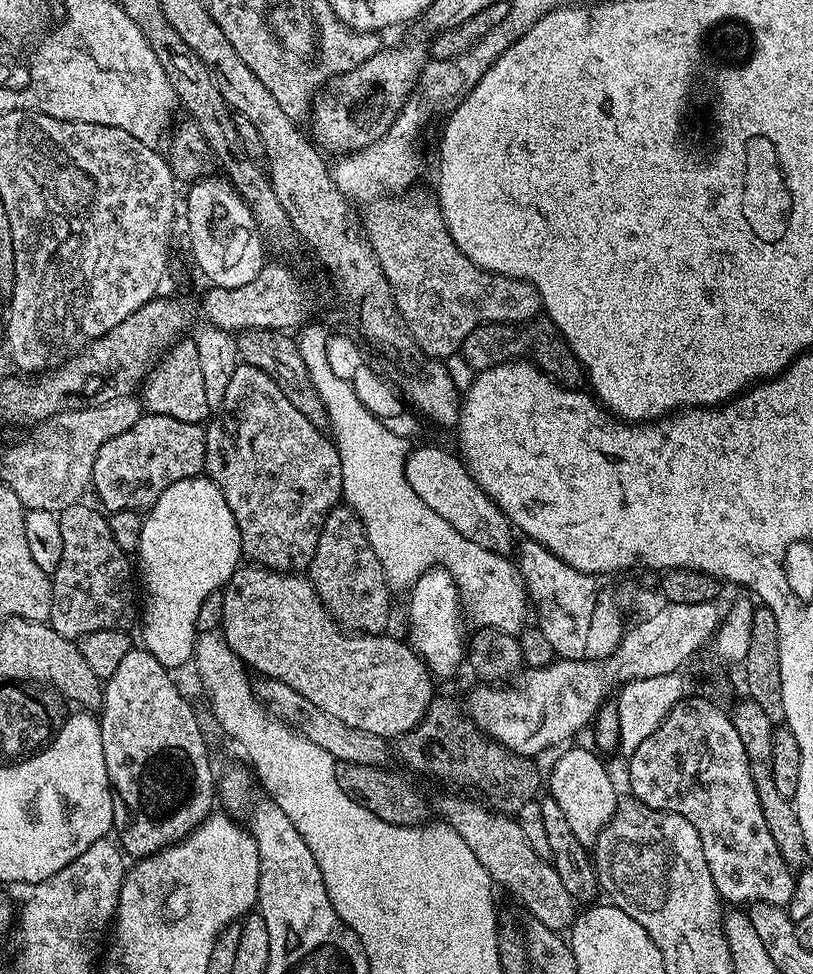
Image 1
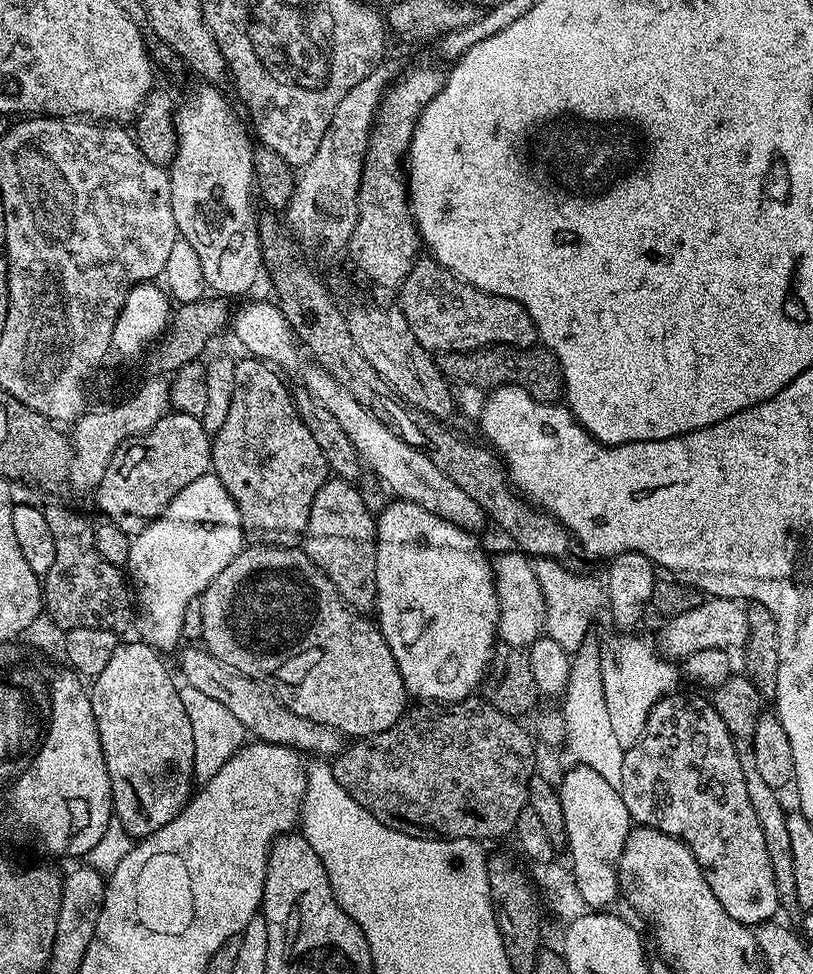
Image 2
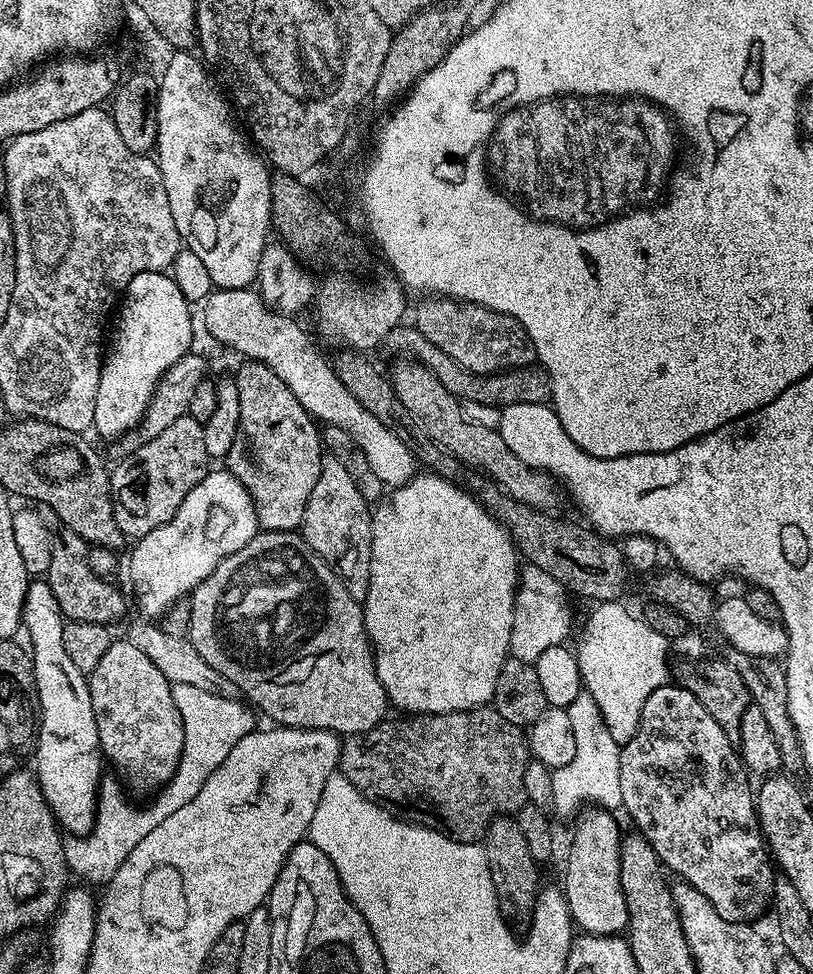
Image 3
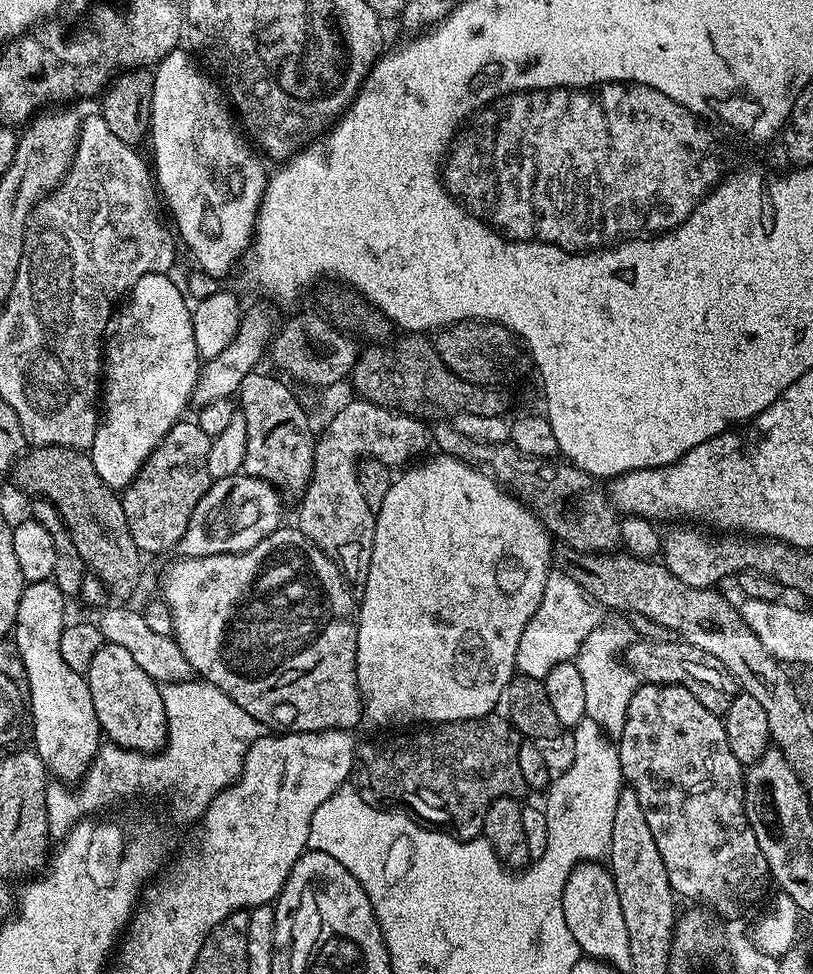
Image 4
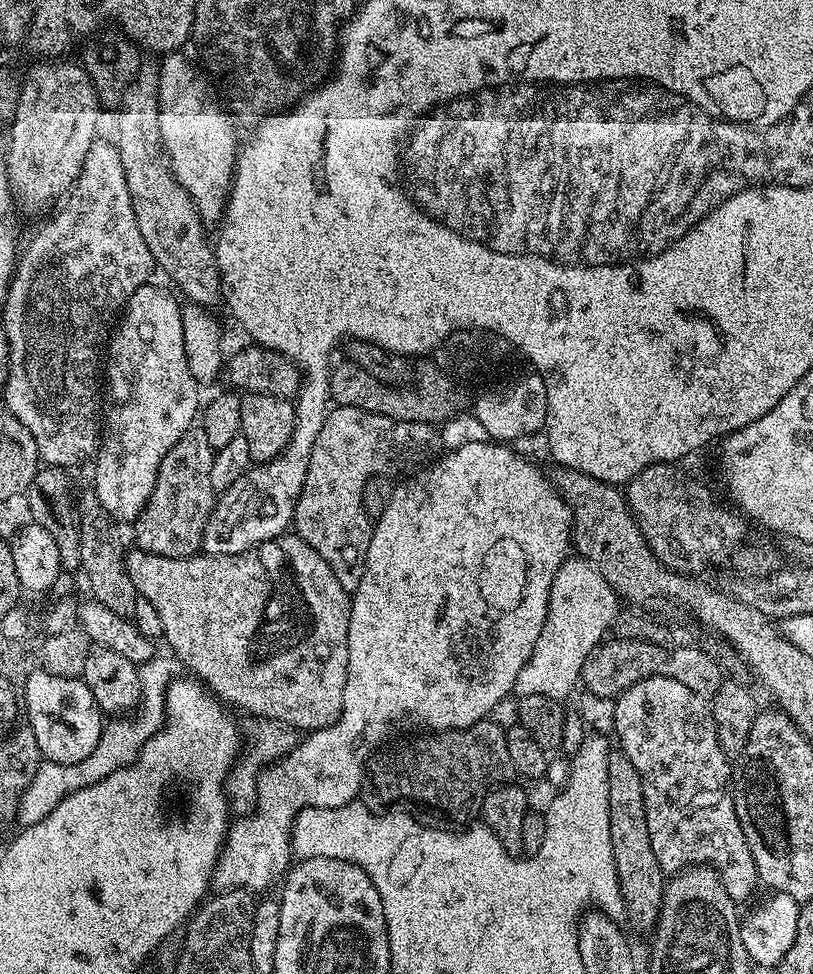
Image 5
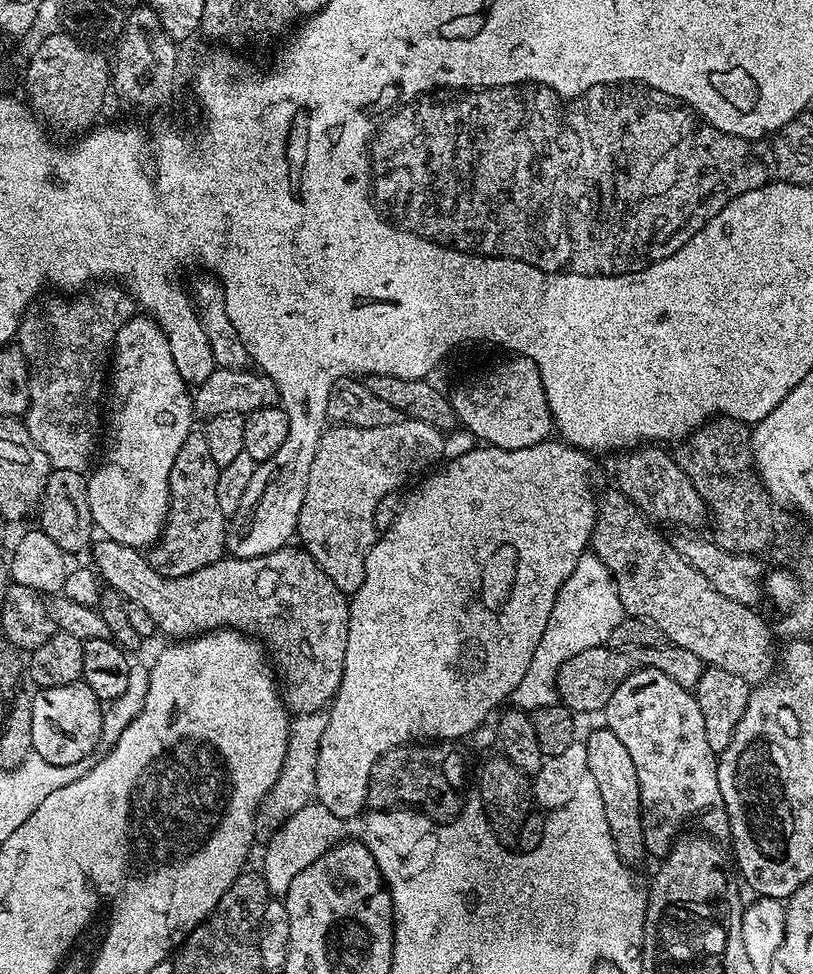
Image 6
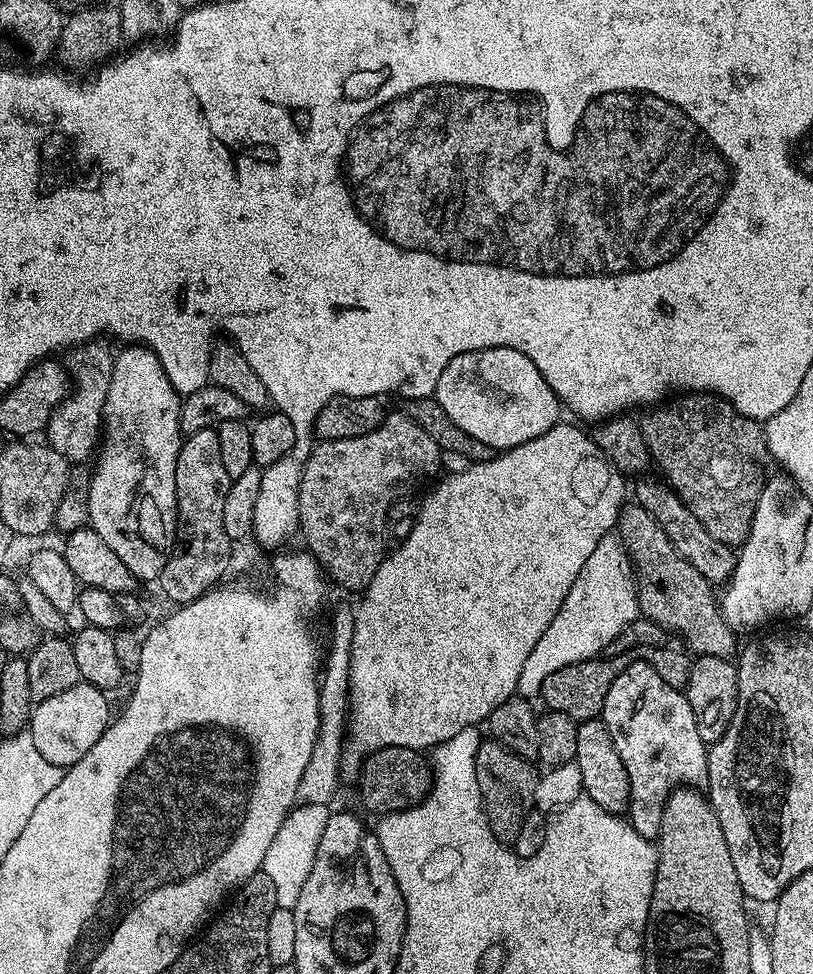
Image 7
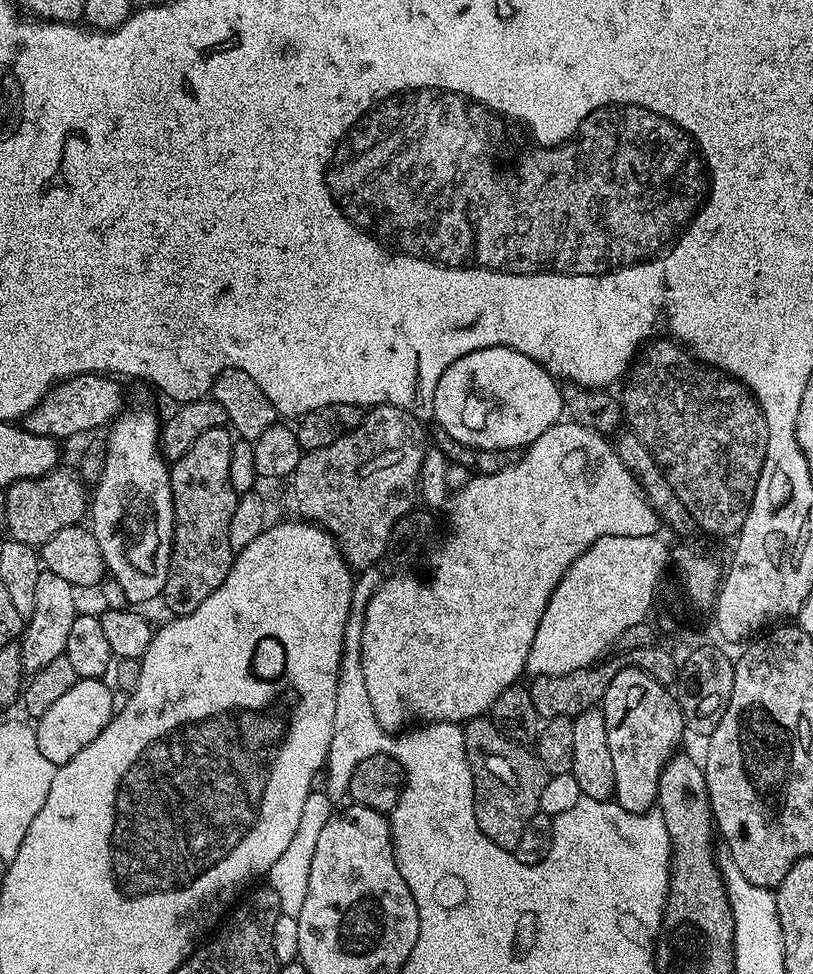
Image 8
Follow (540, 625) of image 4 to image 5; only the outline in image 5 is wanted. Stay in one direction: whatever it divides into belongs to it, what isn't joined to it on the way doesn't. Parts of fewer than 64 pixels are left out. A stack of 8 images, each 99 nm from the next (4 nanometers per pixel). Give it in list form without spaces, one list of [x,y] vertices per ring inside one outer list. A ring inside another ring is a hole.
[[[564,559],[550,586],[548,613],[542,626],[542,634],[538,634],[538,642],[530,658],[518,674],[515,695],[522,697],[542,694],[551,700],[563,701],[564,695],[575,684],[581,683],[580,672],[584,668],[584,659],[600,647],[609,635],[617,611],[616,591],[609,586],[606,578],[602,578],[602,574],[598,574],[589,560]]]

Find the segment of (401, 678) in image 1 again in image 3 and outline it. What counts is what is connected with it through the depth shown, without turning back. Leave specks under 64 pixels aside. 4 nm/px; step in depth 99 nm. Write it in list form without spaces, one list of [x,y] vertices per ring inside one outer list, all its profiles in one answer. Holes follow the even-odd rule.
[[[257,531],[256,537],[245,548],[227,556],[198,587],[193,588],[190,593],[187,639],[192,641],[194,650],[198,650],[198,654],[202,654],[202,658],[206,658],[206,662],[218,670],[218,674],[230,678],[230,682],[234,682],[236,689],[243,695],[245,692],[277,725],[351,734],[353,732],[369,732],[371,728],[377,728],[389,715],[390,701],[376,673],[374,645],[369,640],[368,631],[364,625],[363,607],[348,593],[348,587],[336,577],[336,572],[332,567],[313,548],[305,544],[303,535],[297,534],[295,531]]]

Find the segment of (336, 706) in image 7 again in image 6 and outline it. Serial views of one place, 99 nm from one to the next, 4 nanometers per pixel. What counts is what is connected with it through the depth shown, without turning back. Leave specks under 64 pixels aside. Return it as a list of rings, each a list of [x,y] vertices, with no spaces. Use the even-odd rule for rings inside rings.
[[[324,710],[300,714],[291,721],[288,729],[288,749],[280,771],[278,791],[275,793],[277,804],[265,803],[258,816],[259,827],[265,828],[265,833],[275,832],[291,816],[298,814],[298,810],[302,810],[302,806],[313,803],[316,794],[318,750],[322,746],[322,734],[326,734],[327,721],[328,714]]]

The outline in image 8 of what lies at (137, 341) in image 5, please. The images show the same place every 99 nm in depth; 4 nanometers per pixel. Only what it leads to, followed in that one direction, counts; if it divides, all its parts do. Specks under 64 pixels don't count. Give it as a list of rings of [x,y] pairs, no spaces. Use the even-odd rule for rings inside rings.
[[[132,408],[120,413],[107,429],[104,469],[90,496],[90,531],[102,550],[107,575],[122,586],[129,605],[148,604],[166,586],[172,557],[174,506],[170,490],[170,468],[162,455],[162,420],[148,408]]]

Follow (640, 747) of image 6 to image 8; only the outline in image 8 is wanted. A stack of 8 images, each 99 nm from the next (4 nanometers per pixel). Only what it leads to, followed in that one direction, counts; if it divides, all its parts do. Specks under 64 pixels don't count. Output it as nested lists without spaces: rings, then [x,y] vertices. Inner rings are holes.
[[[627,668],[614,674],[602,701],[606,718],[606,738],[610,738],[610,755],[614,758],[614,802],[621,812],[646,812],[657,803],[656,791],[660,775],[671,756],[677,755],[680,739],[686,736],[684,716],[675,695],[665,685],[657,682],[650,674],[637,668]]]

